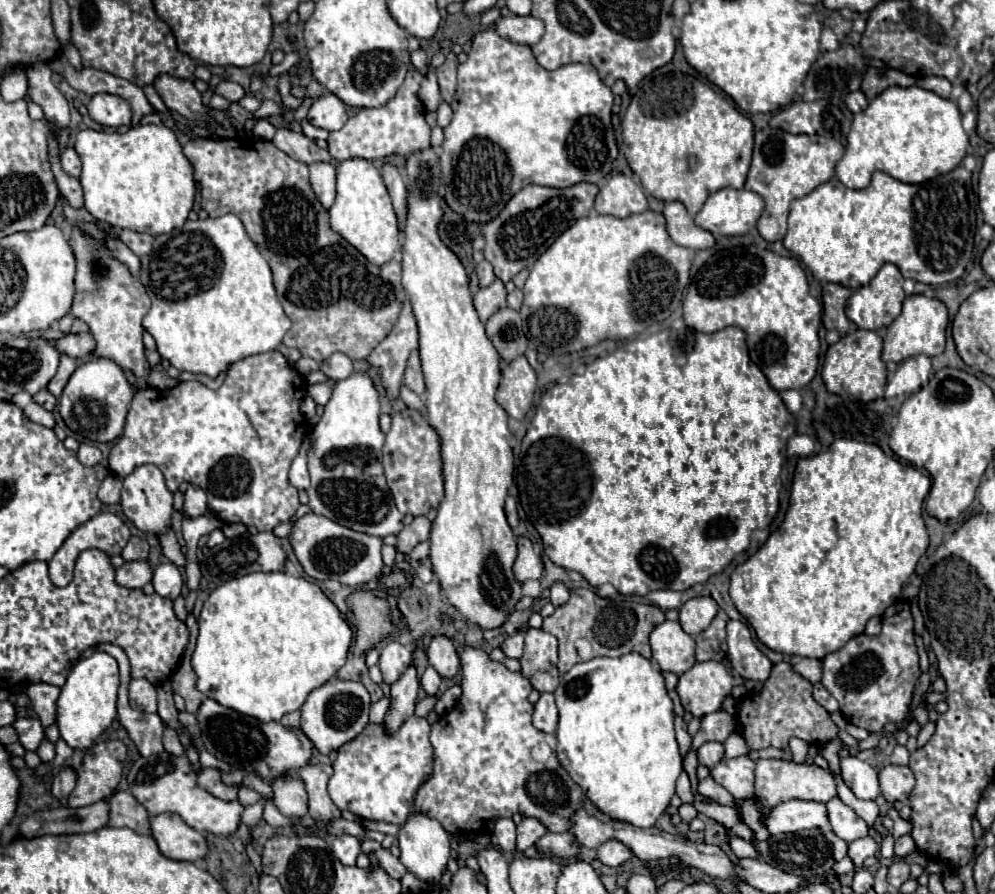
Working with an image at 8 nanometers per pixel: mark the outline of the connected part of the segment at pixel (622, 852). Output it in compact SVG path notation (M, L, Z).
M606 841L598 847L596 853L598 853L598 859L608 867L618 867L618 865L630 861L630 857L632 857L632 851L620 841Z

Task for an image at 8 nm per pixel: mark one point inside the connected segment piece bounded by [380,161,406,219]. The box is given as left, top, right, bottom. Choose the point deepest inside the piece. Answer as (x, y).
(391, 175)

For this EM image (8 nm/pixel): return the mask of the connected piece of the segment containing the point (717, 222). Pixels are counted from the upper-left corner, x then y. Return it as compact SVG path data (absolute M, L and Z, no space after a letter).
M724 187L706 199L694 221L712 235L746 235L756 227L762 211L764 199L758 193Z

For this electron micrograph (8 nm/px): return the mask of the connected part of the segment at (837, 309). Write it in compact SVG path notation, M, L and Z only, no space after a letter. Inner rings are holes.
M822 283L822 303L824 303L822 323L826 329L836 329L840 335L848 333L850 321L844 313L844 307L850 293L852 291L840 283Z

